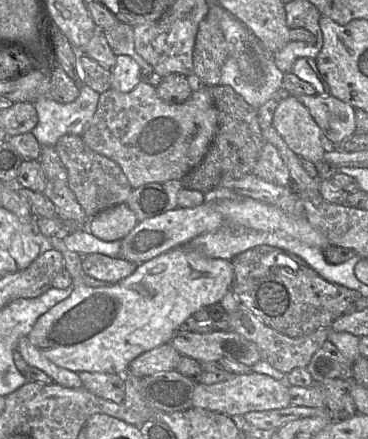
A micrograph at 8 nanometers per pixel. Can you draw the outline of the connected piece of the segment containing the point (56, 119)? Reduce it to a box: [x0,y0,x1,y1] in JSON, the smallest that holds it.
[31,85,100,147]

